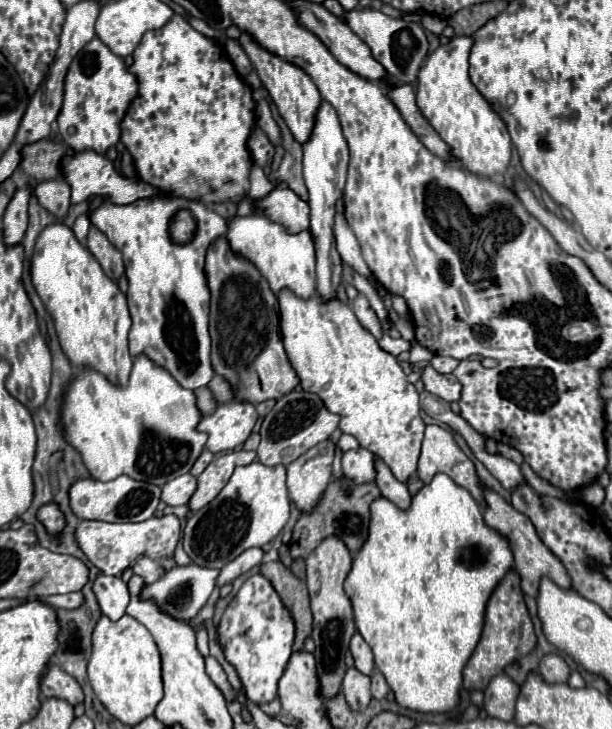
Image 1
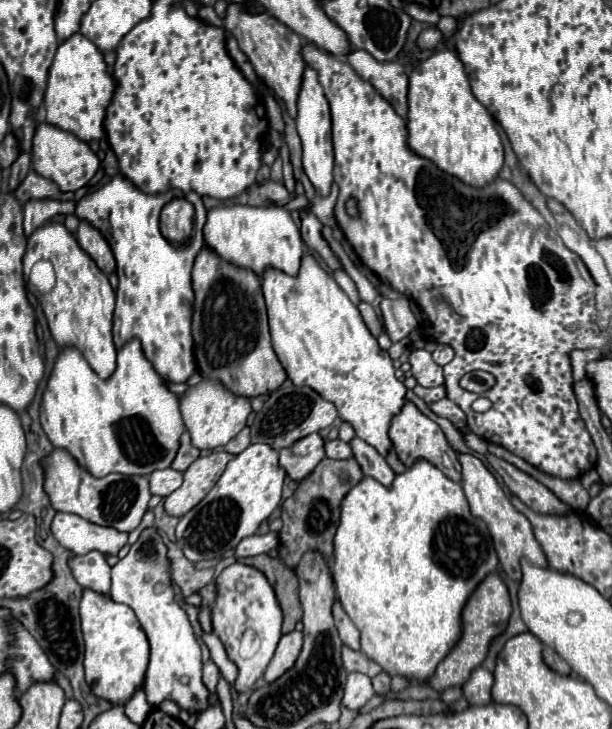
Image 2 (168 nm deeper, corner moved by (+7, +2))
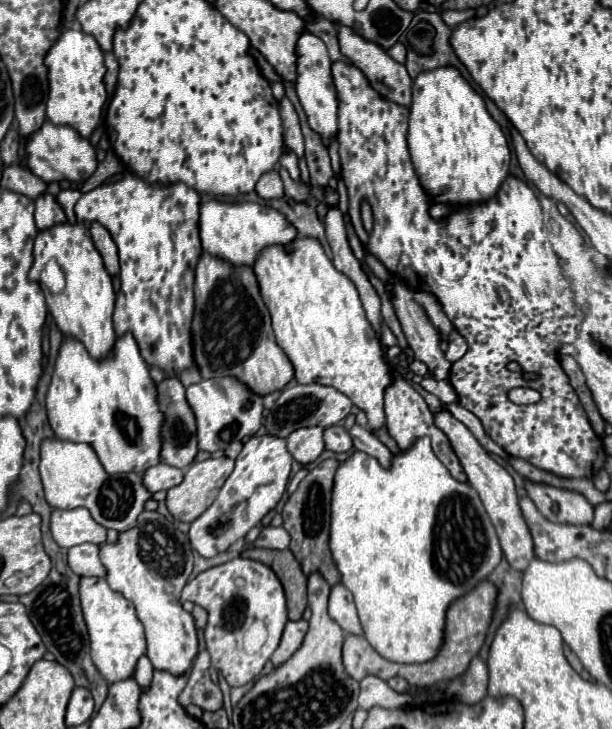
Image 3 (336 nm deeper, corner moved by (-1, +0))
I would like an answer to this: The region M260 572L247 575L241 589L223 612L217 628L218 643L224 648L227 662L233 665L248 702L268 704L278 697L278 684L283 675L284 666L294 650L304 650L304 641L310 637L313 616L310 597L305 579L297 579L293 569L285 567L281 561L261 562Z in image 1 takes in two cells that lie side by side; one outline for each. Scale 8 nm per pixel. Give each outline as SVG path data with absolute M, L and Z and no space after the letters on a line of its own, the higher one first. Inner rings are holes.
M281 561L261 562L261 575L271 582L279 598L291 612L294 619L295 636L293 650L304 650L304 641L310 637L313 627L313 616L310 608L310 597L305 579L297 579L293 569L285 567Z
M261 572L247 575L218 625L218 643L224 648L227 662L233 665L239 676L248 702L268 704L278 697L279 679L294 651L294 619Z

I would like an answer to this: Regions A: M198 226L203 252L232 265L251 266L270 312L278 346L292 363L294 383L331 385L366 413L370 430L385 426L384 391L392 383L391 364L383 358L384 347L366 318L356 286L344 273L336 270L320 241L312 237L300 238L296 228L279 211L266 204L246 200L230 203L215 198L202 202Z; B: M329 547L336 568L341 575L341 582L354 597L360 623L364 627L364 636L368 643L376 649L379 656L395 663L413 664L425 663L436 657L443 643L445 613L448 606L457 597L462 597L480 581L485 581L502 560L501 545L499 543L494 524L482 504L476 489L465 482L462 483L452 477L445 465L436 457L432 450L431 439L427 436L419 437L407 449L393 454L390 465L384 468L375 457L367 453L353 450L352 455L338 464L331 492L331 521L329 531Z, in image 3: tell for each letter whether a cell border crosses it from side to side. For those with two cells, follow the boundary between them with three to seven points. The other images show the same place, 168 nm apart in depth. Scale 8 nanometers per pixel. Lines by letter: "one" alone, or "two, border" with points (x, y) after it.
A: two, border (296, 235), (294, 239), (285, 244), (269, 244), (255, 257), (251, 265)
B: one

